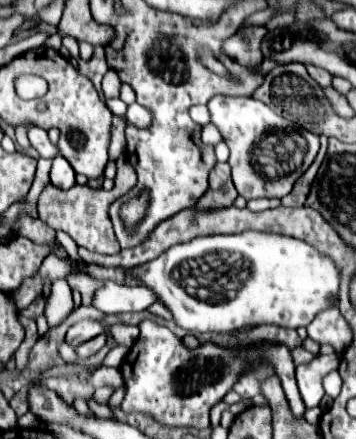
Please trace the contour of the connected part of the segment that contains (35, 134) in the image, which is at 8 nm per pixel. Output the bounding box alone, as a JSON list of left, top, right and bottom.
[22,123,58,159]

